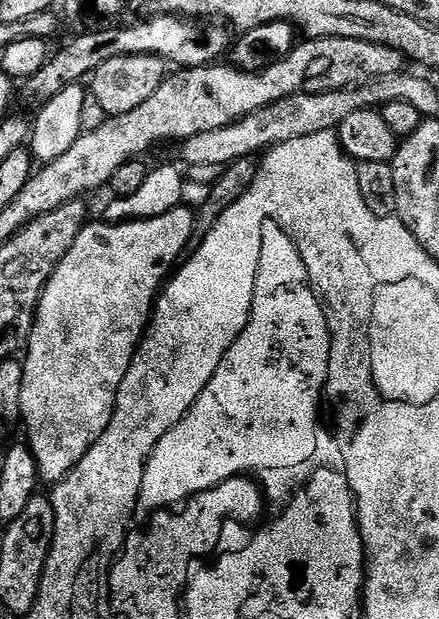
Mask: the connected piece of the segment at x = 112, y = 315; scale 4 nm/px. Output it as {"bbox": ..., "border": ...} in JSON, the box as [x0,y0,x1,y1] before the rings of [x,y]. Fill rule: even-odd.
{"bbox":[18,204,196,484],"border":[[[181,204],[155,218],[135,218],[125,222],[91,221],[48,280],[38,305],[30,341],[24,347],[26,358],[22,362],[18,405],[18,414],[26,425],[25,441],[36,456],[38,477],[43,483],[57,484],[68,477],[76,464],[84,460],[92,444],[100,440],[114,418],[120,384],[124,384],[124,376],[138,350],[138,343],[147,333],[154,303],[168,275],[190,246],[196,214],[187,206]]]}

